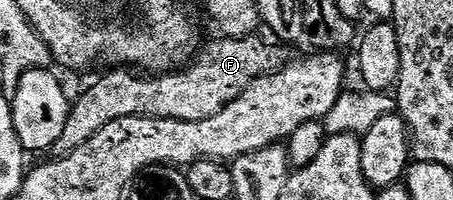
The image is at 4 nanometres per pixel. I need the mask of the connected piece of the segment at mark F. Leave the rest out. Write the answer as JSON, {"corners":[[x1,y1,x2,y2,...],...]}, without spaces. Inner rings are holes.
{"corners":[[258,34,222,36,217,39,210,40,207,44,205,41,193,61,177,72,145,76,122,66,107,71,110,72,107,76,100,77,78,101,73,101,62,140,87,140,94,132,108,126,108,122,116,122,116,118,129,116,180,122,200,122,204,118,212,118,233,100,240,98,240,94,253,80,278,72,296,56,296,52,282,44,265,44]]}

